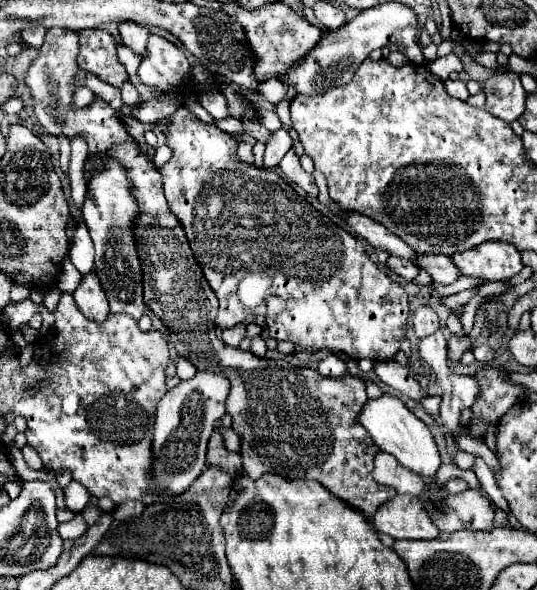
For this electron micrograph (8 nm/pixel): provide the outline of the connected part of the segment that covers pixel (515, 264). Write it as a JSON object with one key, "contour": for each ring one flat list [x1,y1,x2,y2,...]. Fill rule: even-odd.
{"contour":[[487,242,479,244,467,252,451,256,453,264,463,276,479,278,483,282,509,280,521,272,521,254,513,244]]}

